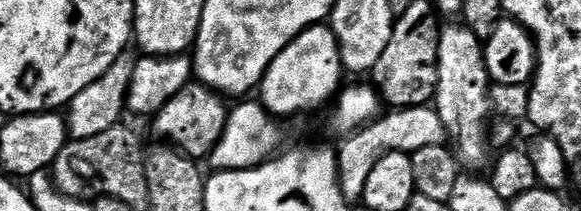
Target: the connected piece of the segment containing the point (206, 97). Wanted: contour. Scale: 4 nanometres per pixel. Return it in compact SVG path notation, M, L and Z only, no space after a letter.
M188 82L180 92L173 94L173 98L169 98L169 102L165 102L162 108L154 113L155 132L163 139L160 141L178 148L196 162L203 162L210 157L213 146L221 142L228 111L228 101L214 88L208 88L206 84L198 82Z

